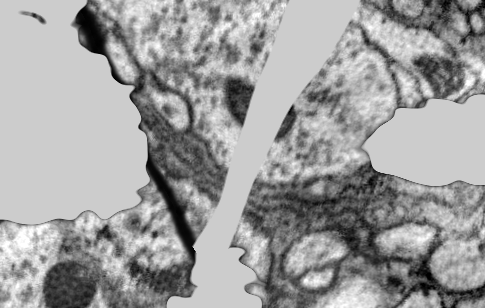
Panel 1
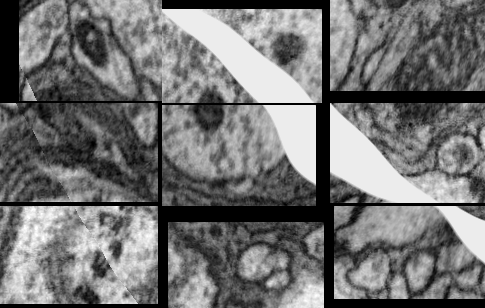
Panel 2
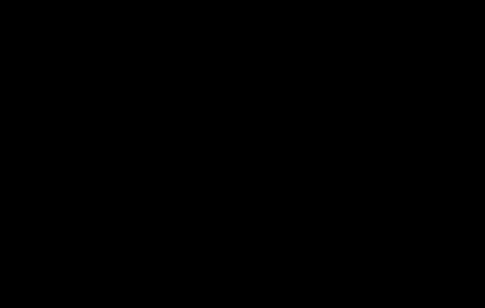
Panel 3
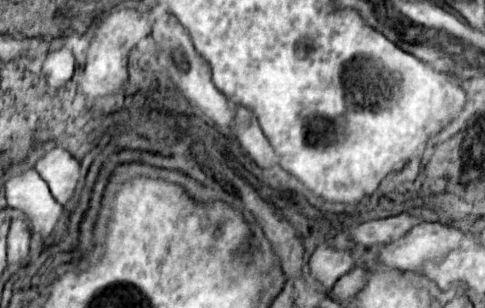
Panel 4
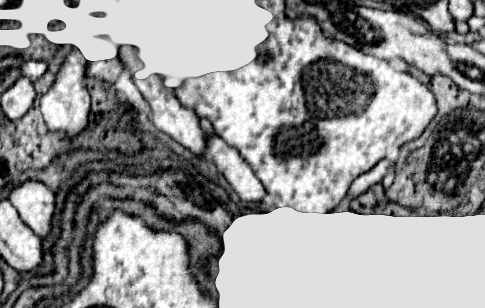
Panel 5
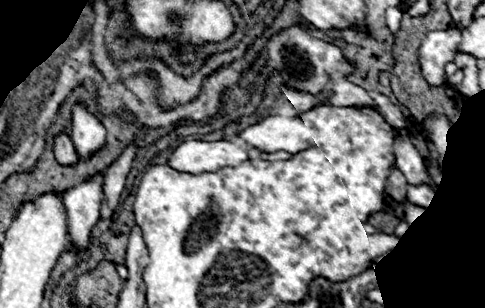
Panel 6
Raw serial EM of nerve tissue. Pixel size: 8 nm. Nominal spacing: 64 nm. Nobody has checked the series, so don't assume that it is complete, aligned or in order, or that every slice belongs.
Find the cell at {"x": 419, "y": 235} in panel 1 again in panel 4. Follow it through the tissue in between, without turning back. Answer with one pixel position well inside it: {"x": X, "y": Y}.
{"x": 376, "y": 233}

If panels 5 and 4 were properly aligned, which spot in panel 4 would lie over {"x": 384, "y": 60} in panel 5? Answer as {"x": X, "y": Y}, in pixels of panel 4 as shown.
{"x": 424, "y": 58}

